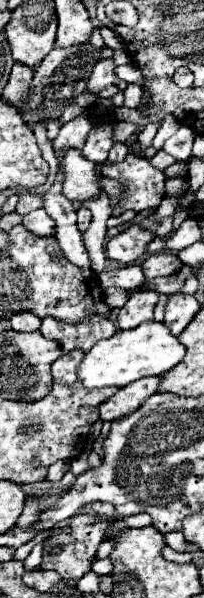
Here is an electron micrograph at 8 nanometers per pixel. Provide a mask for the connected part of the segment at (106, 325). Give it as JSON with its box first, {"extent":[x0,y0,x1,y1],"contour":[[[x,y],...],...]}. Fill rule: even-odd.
{"extent":[41,315,117,353],"contour":[[[91,315],[87,321],[81,323],[67,323],[55,317],[45,317],[41,333],[47,339],[59,341],[63,351],[69,353],[73,349],[83,349],[83,351],[91,349],[97,341],[113,337],[117,333],[117,327],[111,319],[103,315]]]}

